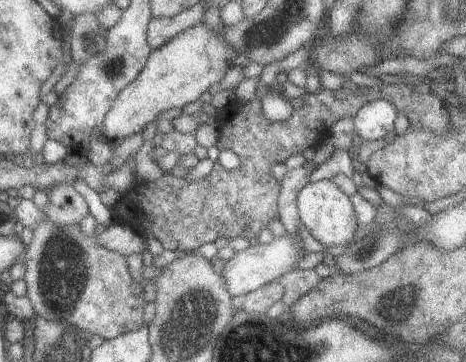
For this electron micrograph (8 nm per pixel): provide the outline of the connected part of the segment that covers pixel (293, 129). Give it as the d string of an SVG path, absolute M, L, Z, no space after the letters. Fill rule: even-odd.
M256 79L256 93L253 99L239 107L235 105L235 113L231 119L225 119L225 123L219 127L218 133L231 133L231 137L249 137L249 145L243 149L241 163L234 169L223 170L216 162L210 173L198 181L191 181L186 176L173 177L170 172L160 172L153 179L142 180L121 194L121 203L110 209L113 221L126 224L137 234L152 236L163 250L171 250L175 253L196 251L201 245L213 242L225 237L228 241L235 237L248 238L249 240L266 229L269 221L278 219L276 200L280 183L271 176L270 168L283 162L292 155L300 154L306 147L313 147L316 143L326 140L329 127L342 118L353 118L355 113L366 103L382 98L388 100L396 112L401 112L407 117L409 125L413 128L430 130L432 133L442 135L448 127L448 114L444 108L443 98L433 91L419 94L411 91L411 86L402 84L375 85L362 91L361 94L351 94L348 90L323 90L307 94L299 98L288 99L292 113L288 119L280 120L276 116L268 118L260 111L259 99L266 94L267 88L263 82Z

